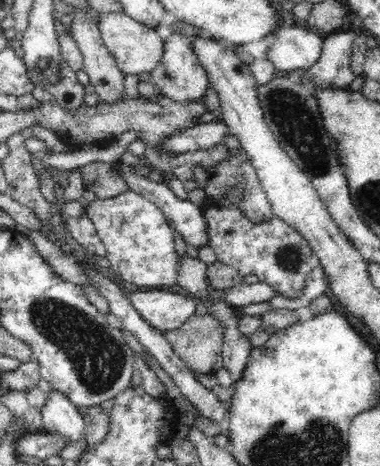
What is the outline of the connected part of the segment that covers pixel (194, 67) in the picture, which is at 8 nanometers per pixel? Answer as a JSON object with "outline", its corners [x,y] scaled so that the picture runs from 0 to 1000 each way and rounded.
{"outline":[[[455,69],[434,86],[434,112],[426,129],[395,152],[392,176],[442,212],[463,221],[529,221],[547,185],[547,157],[524,135],[524,124],[503,105],[500,84],[482,73]]]}

